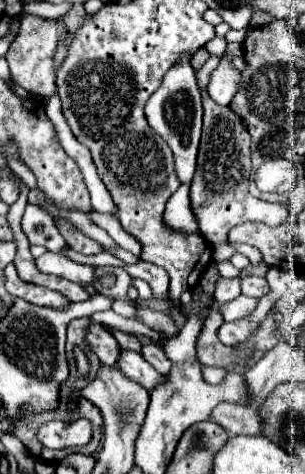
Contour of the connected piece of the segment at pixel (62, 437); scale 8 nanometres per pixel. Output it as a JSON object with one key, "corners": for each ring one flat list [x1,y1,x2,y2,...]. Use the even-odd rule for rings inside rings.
{"corners":[[87,419,51,421,39,429,39,441,51,449,86,445,92,437,92,425]]}

